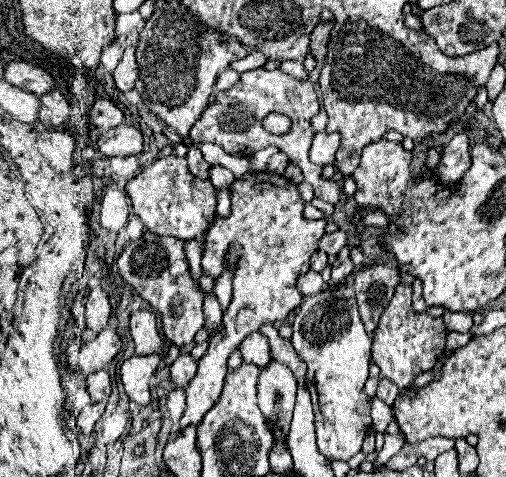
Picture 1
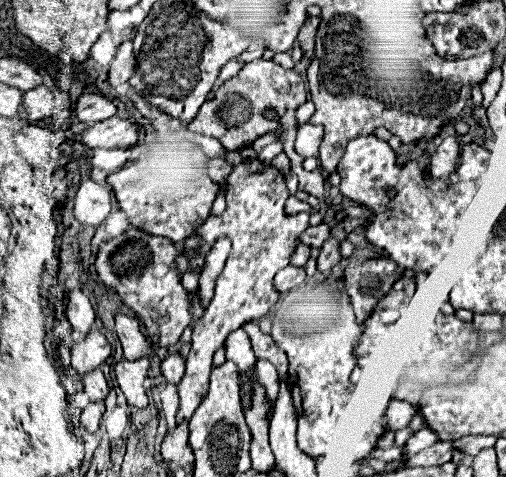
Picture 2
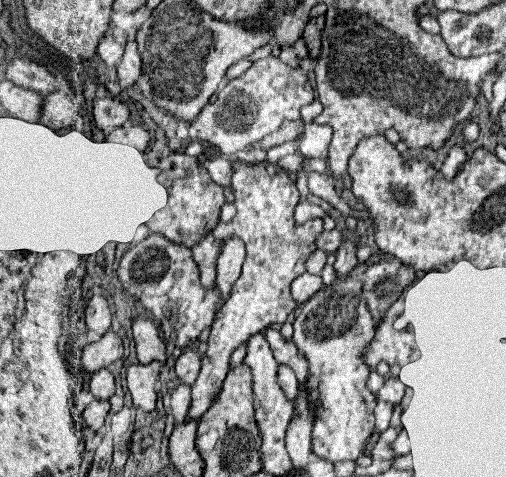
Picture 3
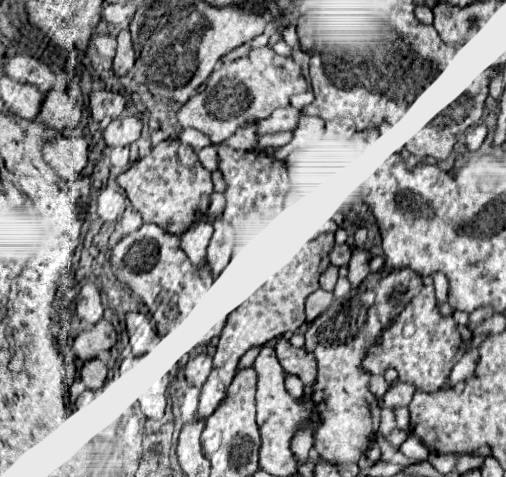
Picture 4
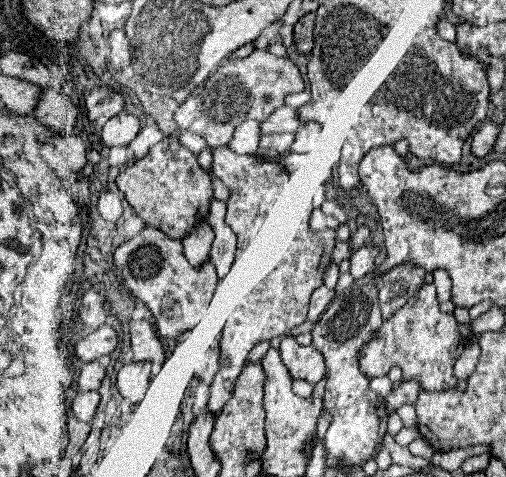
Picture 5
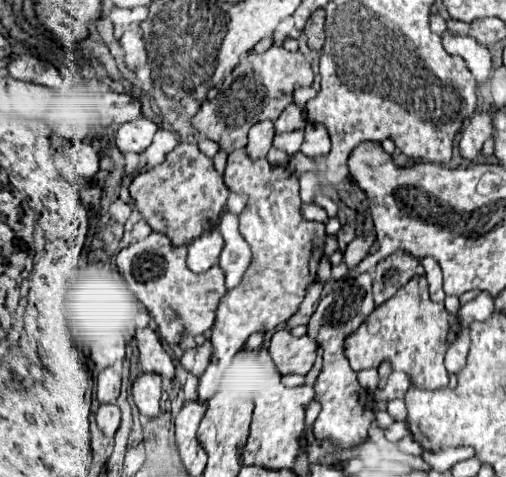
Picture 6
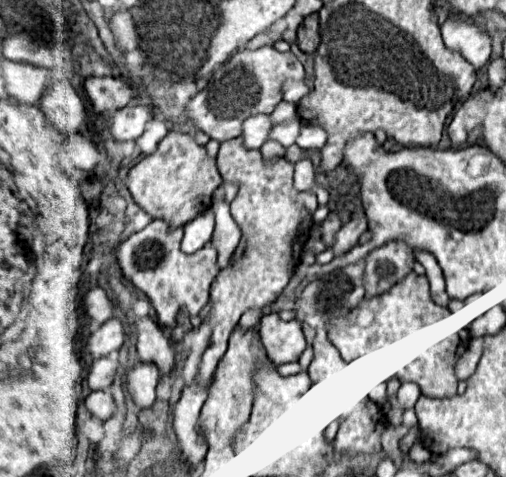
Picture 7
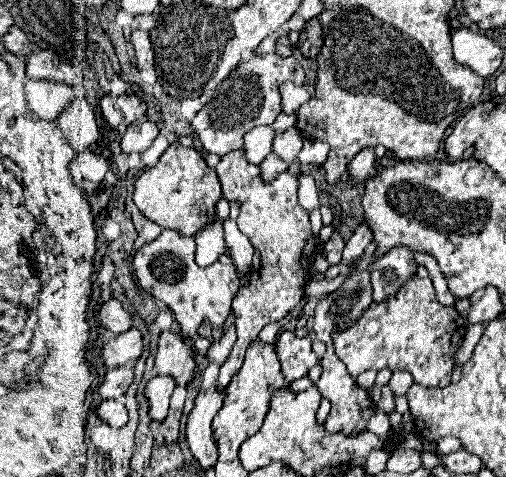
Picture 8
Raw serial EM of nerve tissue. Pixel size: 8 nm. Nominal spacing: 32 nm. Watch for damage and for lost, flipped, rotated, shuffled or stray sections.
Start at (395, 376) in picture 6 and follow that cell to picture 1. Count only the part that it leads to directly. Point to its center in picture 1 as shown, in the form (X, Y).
(387, 391)

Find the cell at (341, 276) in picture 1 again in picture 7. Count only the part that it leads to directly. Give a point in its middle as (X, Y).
(345, 240)

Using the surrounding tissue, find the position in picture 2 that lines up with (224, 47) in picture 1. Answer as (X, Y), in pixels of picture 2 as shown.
(222, 42)

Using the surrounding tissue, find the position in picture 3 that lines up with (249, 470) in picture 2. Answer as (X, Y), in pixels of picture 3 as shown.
(261, 473)

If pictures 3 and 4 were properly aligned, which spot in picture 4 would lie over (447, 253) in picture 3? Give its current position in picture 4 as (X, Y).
(451, 258)

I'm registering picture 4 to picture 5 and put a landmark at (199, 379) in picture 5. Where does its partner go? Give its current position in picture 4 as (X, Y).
(195, 380)

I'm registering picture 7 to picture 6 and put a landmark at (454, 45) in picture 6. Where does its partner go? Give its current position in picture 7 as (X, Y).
(453, 36)

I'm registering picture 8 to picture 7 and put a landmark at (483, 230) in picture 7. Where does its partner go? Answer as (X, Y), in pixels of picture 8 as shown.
(480, 233)

